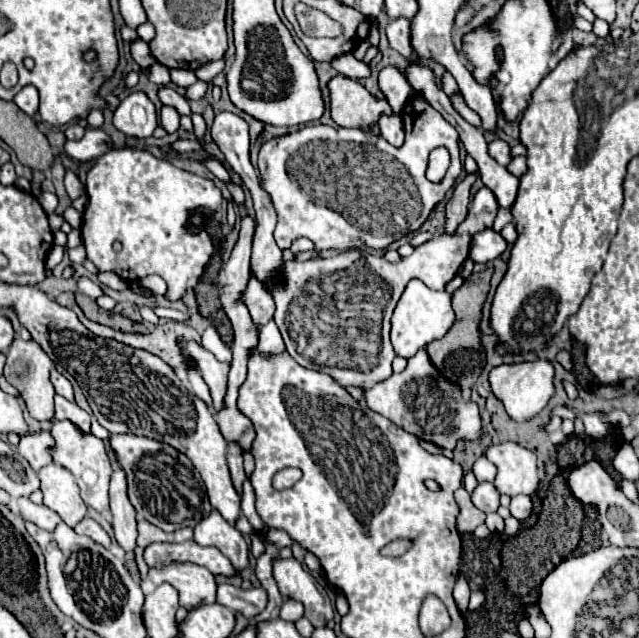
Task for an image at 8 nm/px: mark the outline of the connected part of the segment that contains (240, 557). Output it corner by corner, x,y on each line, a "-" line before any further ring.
212,511
206,519
202,519
194,529
194,539
198,545
204,547
216,547
220,549
234,565
234,569
240,573
248,567
248,545
242,537
242,533
226,523
218,511

